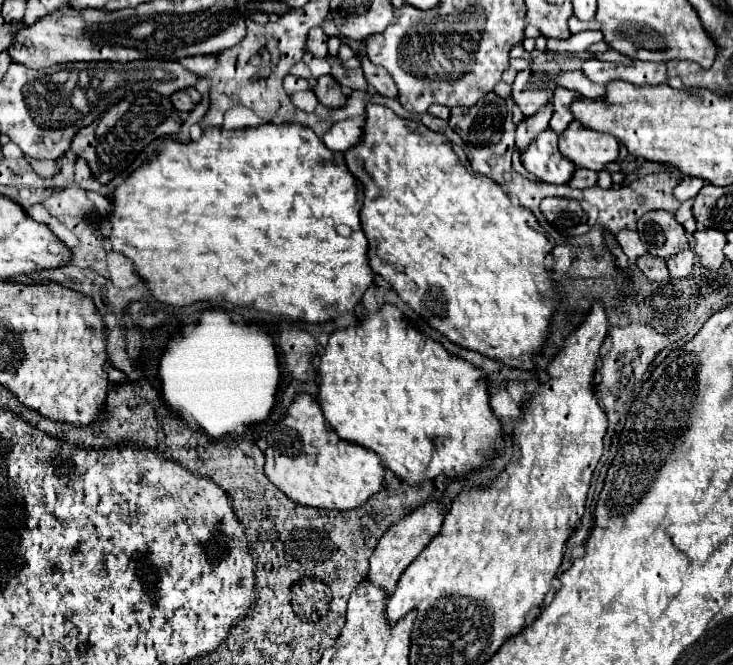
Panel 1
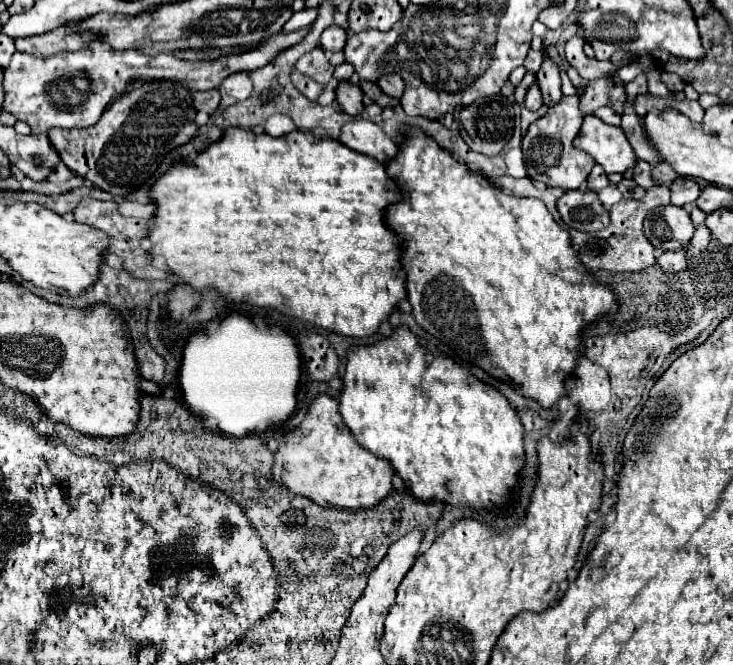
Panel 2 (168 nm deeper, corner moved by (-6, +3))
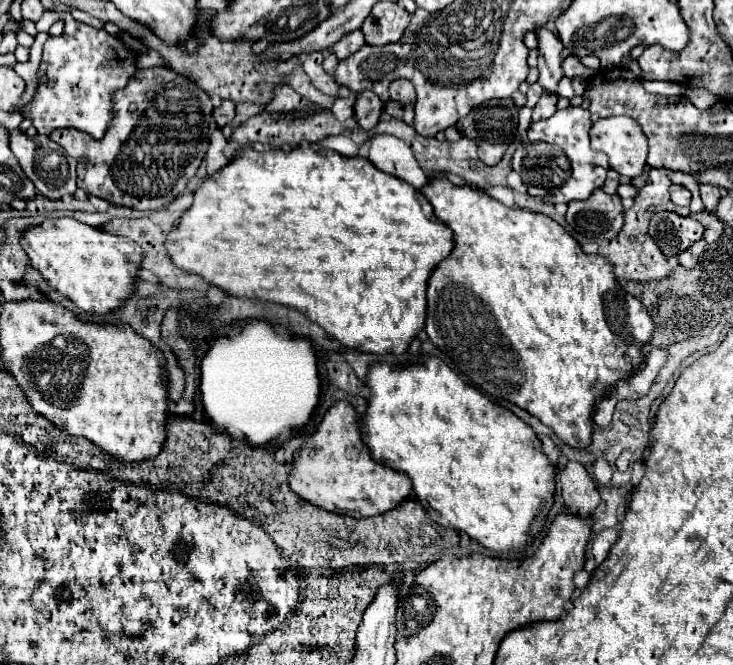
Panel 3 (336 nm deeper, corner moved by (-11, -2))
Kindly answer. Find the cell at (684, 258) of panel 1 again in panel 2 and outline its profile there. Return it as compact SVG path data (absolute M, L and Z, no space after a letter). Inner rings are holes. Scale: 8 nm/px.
M702 224L702 226L698 226L698 228L696 228L696 232L694 232L694 236L692 236L692 242L686 246L686 258L690 260L690 258L698 256L700 252L704 252L710 240L712 240L710 230L708 230L704 224Z

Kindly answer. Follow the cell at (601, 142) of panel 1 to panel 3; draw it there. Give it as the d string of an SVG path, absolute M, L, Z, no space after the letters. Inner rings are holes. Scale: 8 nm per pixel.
M609 117L599 119L591 127L591 147L595 151L601 151L609 157L609 167L617 171L619 175L625 175L629 179L641 175L647 165L647 139L641 131L641 127L631 117Z

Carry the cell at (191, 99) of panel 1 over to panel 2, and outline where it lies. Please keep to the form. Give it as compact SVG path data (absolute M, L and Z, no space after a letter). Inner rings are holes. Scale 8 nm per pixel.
M210 90L210 92L196 92L194 94L194 108L202 110L206 114L212 114L220 106L220 92Z

